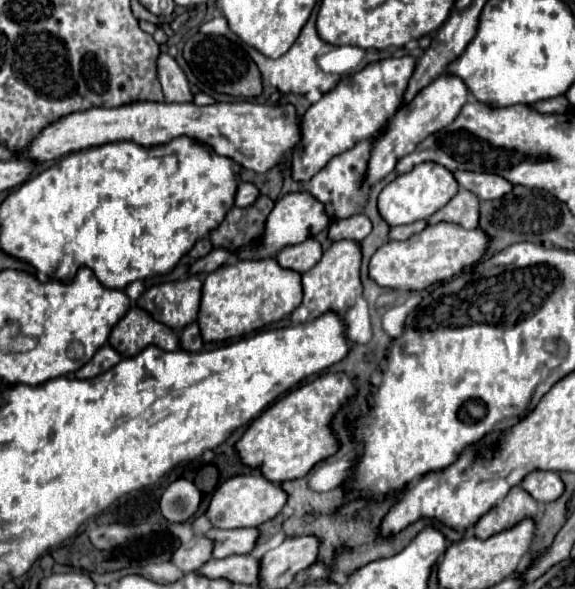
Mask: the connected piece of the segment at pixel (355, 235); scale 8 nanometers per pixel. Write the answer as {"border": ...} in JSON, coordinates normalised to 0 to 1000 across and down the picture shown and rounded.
{"border":[[[624,362],[610,365],[603,372],[579,375],[572,385],[572,406],[576,409],[593,409],[593,406],[610,406],[610,409],[628,409],[645,396],[645,375]]]}

